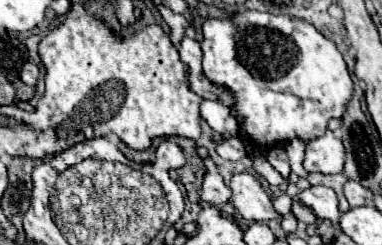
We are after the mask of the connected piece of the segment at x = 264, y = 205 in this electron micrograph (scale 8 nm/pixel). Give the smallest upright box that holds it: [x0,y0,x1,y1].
[232,173,280,221]

